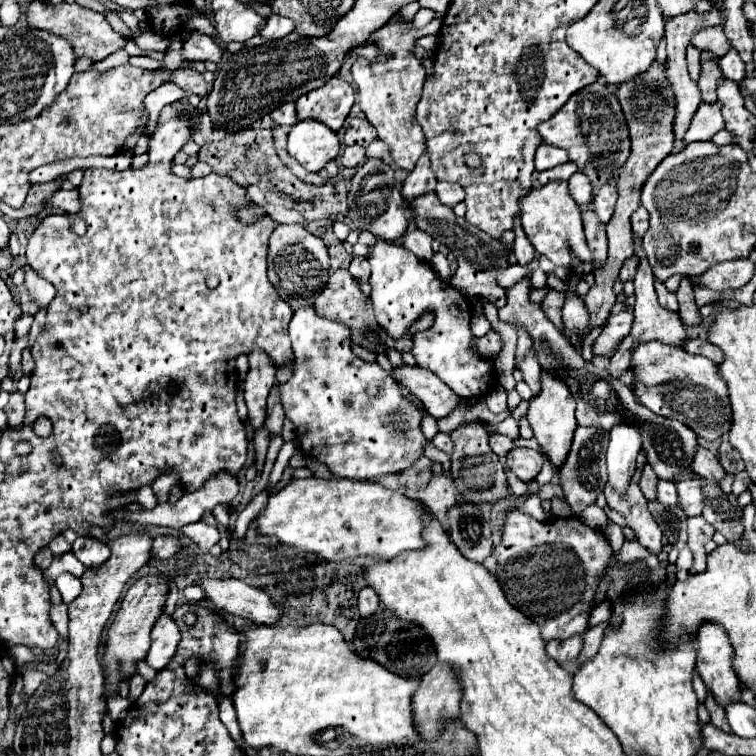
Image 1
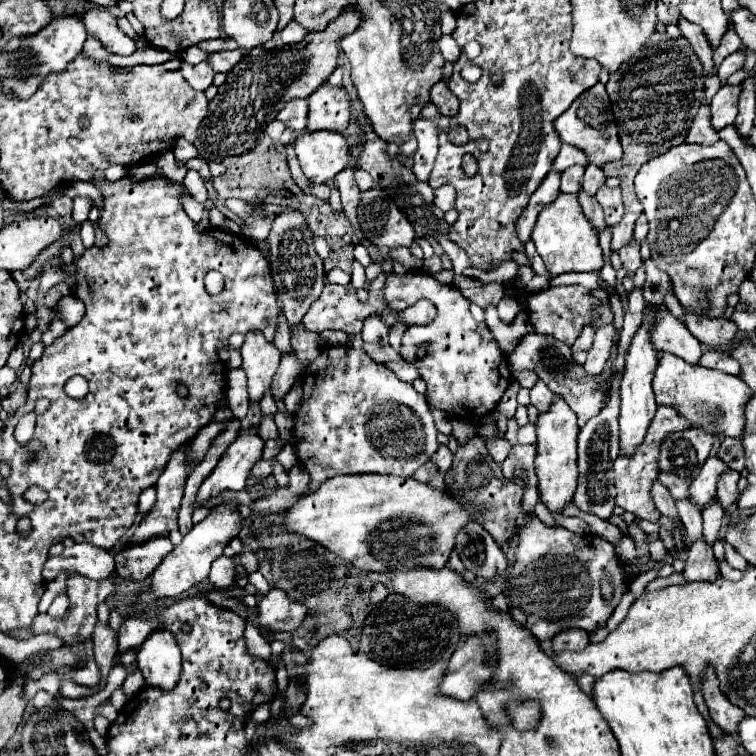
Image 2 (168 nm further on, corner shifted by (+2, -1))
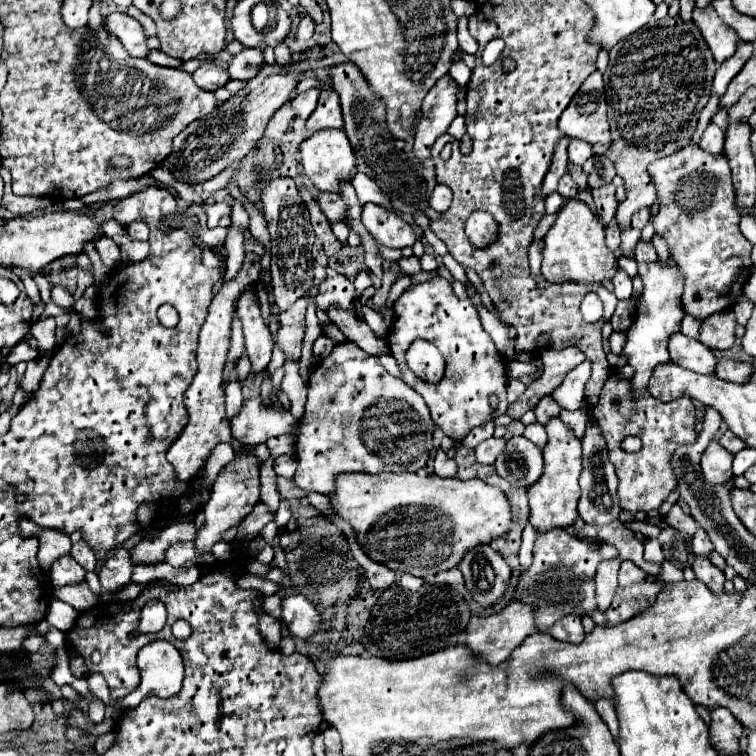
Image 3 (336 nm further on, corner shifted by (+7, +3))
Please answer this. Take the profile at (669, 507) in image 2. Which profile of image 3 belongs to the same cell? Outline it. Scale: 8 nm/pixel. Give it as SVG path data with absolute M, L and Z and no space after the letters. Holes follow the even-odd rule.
M673 503L671 511L667 513L665 519L667 519L667 523L669 523L671 527L675 527L675 529L687 533L687 535L693 535L693 533L695 533L695 527L699 527L699 525L693 521L693 517L687 517L687 515L681 511L681 507L679 507L677 503Z

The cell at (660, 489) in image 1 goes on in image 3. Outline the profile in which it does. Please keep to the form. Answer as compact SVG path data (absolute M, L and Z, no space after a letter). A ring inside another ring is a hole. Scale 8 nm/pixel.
M699 527L693 535L693 541L691 541L691 547L693 547L693 553L695 555L709 555L713 551L711 547L711 541L709 541L709 535L705 533L703 527Z

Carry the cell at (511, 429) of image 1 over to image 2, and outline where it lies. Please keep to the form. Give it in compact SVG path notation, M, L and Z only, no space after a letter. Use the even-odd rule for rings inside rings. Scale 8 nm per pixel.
M532 423L520 427L518 431L518 441L520 443L528 443L528 445L536 445L536 427Z

